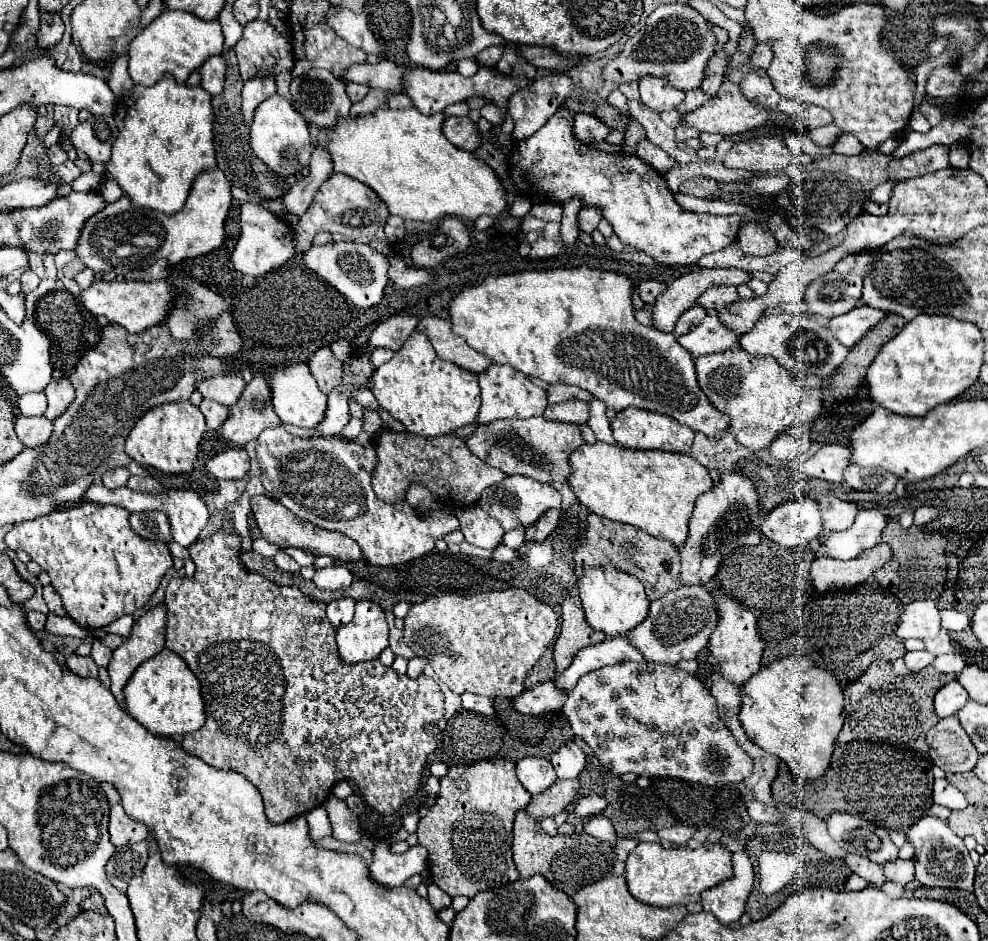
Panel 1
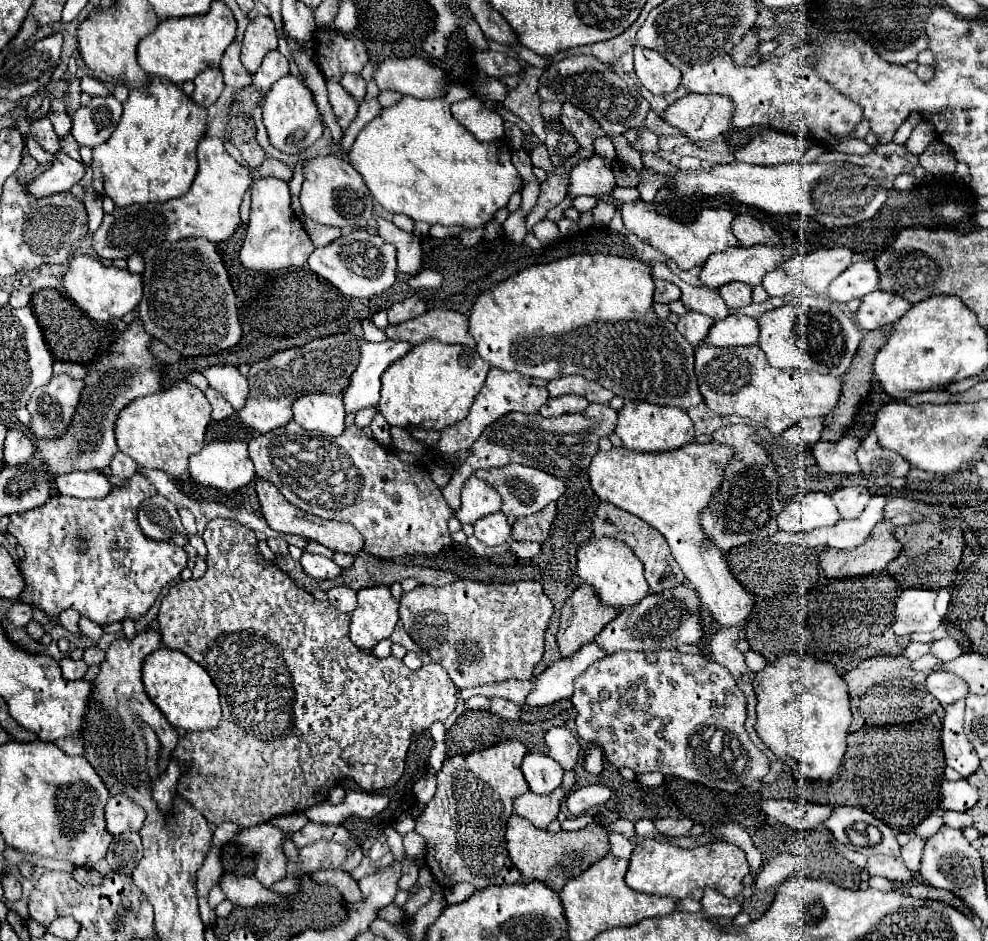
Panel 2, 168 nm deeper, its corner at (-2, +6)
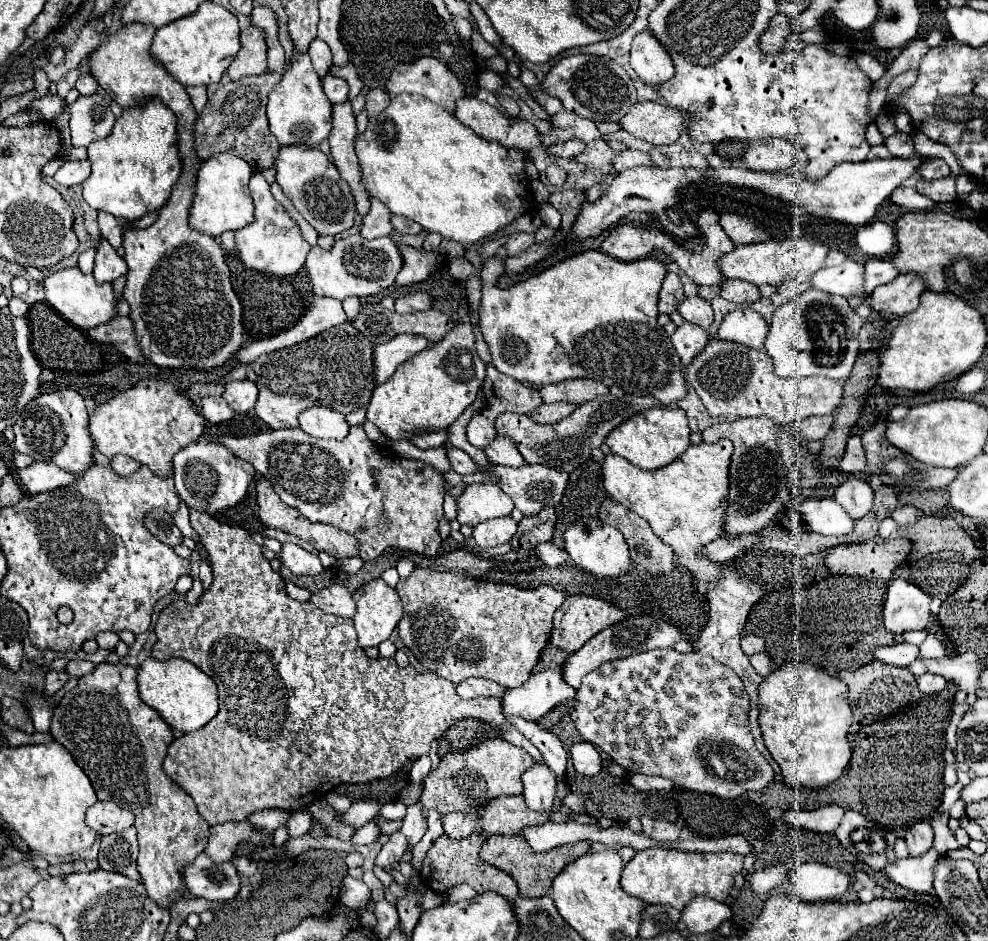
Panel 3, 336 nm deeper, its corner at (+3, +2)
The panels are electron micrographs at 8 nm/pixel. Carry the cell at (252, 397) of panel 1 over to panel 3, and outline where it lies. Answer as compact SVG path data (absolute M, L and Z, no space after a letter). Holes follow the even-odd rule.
M344 322L344 326L324 330L324 334L306 342L262 354L250 364L238 365L226 375L226 380L243 380L245 374L254 372L254 382L260 390L254 416L272 430L296 428L298 414L308 406L330 406L342 414L348 414L368 404L374 390L372 348L374 346L350 322Z

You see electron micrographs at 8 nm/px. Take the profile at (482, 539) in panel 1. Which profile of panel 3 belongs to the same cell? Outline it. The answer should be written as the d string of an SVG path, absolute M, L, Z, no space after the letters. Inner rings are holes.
M510 516L504 518L492 518L484 520L478 526L474 526L472 539L474 548L483 558L494 558L499 555L491 554L491 550L502 548L509 544L512 536L516 534L516 522Z

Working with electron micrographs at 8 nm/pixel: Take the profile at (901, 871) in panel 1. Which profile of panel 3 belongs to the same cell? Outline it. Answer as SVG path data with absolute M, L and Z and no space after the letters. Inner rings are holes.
M920 822L920 824L912 824L906 834L904 834L906 846L910 856L922 856L924 852L928 852L932 848L932 840L934 840L934 832L930 822Z

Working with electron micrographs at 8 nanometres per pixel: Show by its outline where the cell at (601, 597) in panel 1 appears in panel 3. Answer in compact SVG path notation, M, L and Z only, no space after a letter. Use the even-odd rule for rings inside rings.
M598 518L578 520L572 528L564 532L564 544L572 562L596 578L618 578L630 574L632 570L632 560L624 536L616 528L600 524Z

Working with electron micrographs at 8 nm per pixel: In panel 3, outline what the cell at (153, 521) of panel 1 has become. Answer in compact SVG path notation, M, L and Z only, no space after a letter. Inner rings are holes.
M154 508L144 516L144 526L152 536L156 536L160 542L168 546L182 544L182 532L172 522L172 516L164 508Z

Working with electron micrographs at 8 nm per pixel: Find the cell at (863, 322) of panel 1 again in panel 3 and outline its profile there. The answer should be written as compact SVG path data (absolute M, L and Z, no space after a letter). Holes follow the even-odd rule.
M900 274L870 294L870 308L880 316L906 316L918 308L924 282L916 274Z

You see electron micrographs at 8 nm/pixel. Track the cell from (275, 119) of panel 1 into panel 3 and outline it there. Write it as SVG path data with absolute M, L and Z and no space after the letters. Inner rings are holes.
M308 52L296 56L296 60L284 72L282 80L272 88L266 114L270 132L278 138L280 146L294 146L294 144L312 146L328 138L328 132L332 128L332 102L326 98L322 90L322 80L316 76Z

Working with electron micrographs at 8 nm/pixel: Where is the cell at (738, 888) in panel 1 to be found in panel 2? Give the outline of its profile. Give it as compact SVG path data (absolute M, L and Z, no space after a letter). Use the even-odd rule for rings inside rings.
M711 888L705 890L701 906L707 918L733 918L741 912L741 904L735 898L727 898L721 892Z

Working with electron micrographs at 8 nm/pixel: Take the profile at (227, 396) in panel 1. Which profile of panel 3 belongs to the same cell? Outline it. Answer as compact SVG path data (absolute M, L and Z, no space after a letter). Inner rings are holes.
M232 380L226 384L222 394L226 404L238 414L248 412L256 404L256 396L258 396L258 388L250 380Z

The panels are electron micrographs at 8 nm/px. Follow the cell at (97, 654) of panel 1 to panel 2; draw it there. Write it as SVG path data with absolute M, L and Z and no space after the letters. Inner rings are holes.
M91 646L91 648L87 648L87 650L85 650L85 654L83 654L83 662L85 662L87 666L101 664L103 660L105 660L105 652L103 652L101 648L97 648L97 646Z

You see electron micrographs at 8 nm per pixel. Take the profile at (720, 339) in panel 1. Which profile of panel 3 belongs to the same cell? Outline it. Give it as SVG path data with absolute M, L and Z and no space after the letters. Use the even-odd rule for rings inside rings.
M738 308L724 316L716 338L762 350L766 334L768 334L768 324L760 314L756 314L750 308Z

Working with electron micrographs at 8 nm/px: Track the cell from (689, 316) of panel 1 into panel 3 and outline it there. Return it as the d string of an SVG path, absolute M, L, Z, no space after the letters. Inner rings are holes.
M684 322L682 326L676 328L676 332L670 336L676 352L680 354L682 364L690 364L690 360L704 350L704 346L708 344L708 330L704 330L698 324L692 322Z

